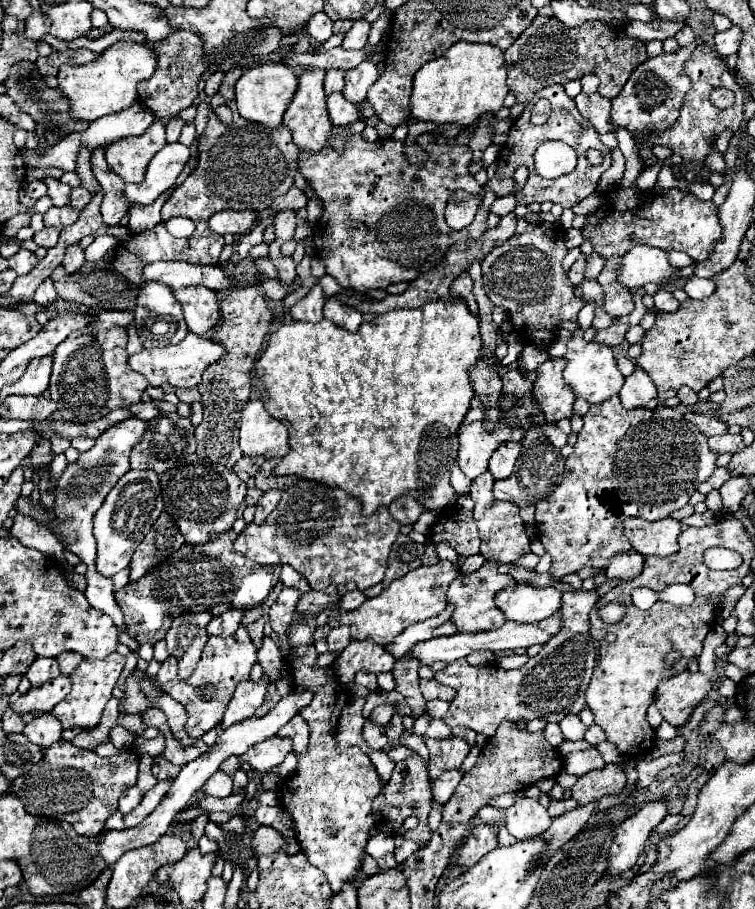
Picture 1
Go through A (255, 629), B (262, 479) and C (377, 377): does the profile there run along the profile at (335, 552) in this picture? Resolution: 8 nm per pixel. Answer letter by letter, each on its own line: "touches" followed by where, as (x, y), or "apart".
A: apart
B: touches (291, 485)
C: touches (347, 494)

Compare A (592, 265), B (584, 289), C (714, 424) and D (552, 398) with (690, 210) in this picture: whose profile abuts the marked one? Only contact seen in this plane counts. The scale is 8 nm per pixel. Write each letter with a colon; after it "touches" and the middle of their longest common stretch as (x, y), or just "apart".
A: touches (603, 265)
B: touches (602, 290)
C: apart
D: apart

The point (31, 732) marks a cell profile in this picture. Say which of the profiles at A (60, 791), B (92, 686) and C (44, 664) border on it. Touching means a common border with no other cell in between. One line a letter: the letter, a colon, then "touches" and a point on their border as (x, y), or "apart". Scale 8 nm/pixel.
A: touches (53, 743)
B: touches (58, 719)
C: apart

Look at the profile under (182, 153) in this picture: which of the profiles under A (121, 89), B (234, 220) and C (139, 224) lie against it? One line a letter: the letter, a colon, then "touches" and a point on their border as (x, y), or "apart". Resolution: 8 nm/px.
A: apart
B: apart
C: touches (152, 202)

